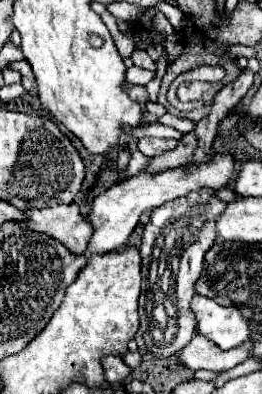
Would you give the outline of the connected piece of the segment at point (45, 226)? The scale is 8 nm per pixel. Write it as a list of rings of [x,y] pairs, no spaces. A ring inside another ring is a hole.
[[[59,204],[53,208],[29,210],[29,212],[25,212],[25,220],[19,224],[23,228],[55,236],[75,254],[85,250],[85,246],[93,234],[91,224],[83,220],[77,204],[67,204],[67,206]]]

